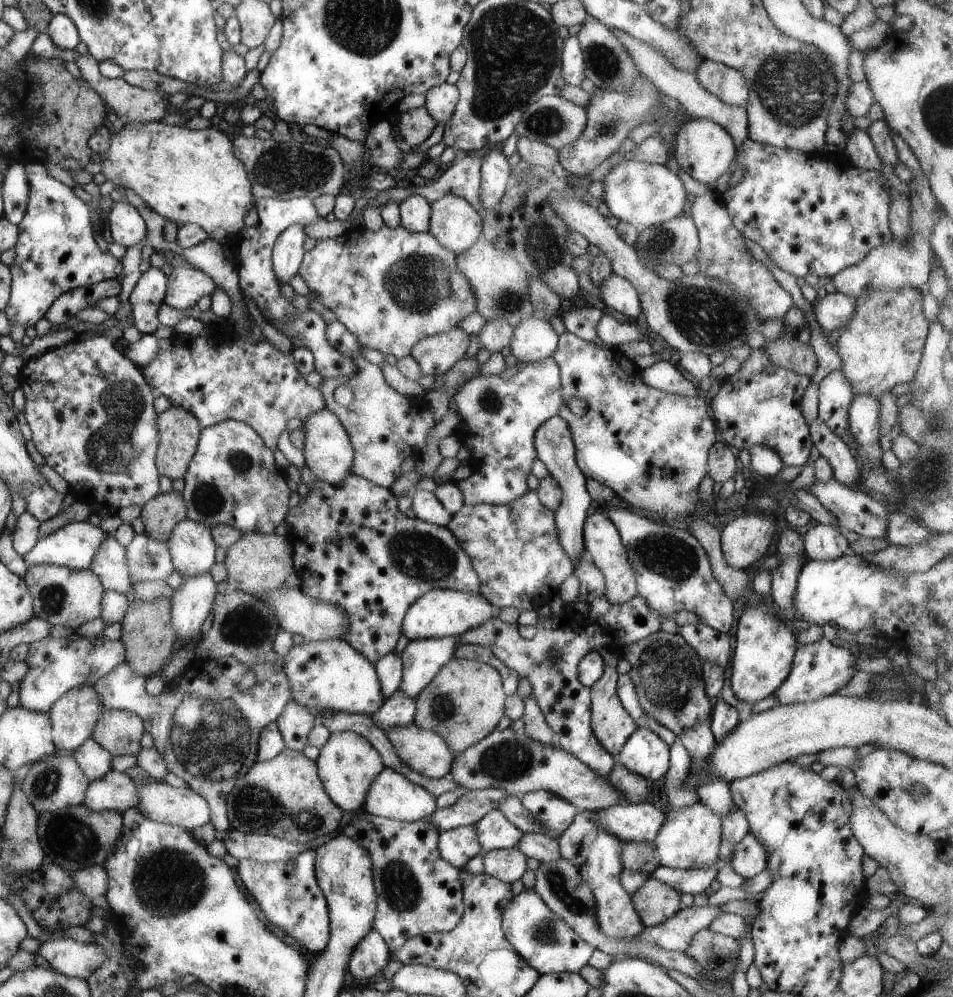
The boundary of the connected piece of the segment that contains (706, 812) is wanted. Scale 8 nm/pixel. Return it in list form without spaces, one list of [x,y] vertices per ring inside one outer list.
[[[696,801],[693,805],[679,809],[665,807],[665,815],[666,820],[653,842],[660,864],[686,870],[719,862],[721,843],[719,814],[716,814],[706,803]]]

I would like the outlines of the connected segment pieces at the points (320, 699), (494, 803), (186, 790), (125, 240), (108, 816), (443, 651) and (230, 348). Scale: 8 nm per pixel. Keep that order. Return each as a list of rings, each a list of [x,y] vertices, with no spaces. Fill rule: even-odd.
[[[336,639],[331,641],[304,641],[292,647],[292,650],[282,657],[286,676],[289,680],[291,698],[298,704],[310,707],[319,714],[326,712],[347,712],[371,717],[384,704],[385,696],[381,682],[375,669],[375,663],[361,655],[348,641]]]
[[[492,787],[465,791],[452,806],[436,809],[430,824],[439,832],[464,825],[475,825],[490,811],[497,809],[506,796],[508,794],[505,790]]]
[[[166,783],[142,786],[139,807],[153,821],[178,825],[191,832],[211,819],[211,808],[201,794],[190,787],[173,787]]]
[[[126,200],[114,201],[113,208],[103,220],[110,240],[126,249],[142,243],[148,234],[142,216]]]
[[[84,803],[62,807],[54,812],[44,811],[38,817],[37,833],[45,857],[69,874],[106,862],[123,831],[123,813],[93,811]]]
[[[457,636],[411,640],[400,654],[403,662],[400,689],[415,699],[440,669],[455,658],[456,649],[462,643]]]
[[[227,321],[206,324],[206,328],[207,333],[203,335],[175,333],[170,338],[158,339],[158,354],[154,360],[140,368],[148,384],[159,396],[165,396],[172,406],[192,413],[202,429],[228,419],[242,421],[249,424],[274,452],[278,437],[290,419],[303,421],[325,407],[323,394],[316,387],[308,385],[298,370],[293,350],[284,352],[276,348],[259,328],[247,335],[236,332]]]

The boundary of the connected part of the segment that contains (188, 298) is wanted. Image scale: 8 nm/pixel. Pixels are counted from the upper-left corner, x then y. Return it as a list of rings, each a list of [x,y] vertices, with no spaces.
[[[155,253],[150,258],[154,267],[168,265],[171,271],[168,274],[168,286],[164,295],[164,304],[168,304],[176,310],[192,308],[202,296],[210,294],[218,284],[206,274],[202,268],[186,266],[185,268],[172,268],[161,253]]]

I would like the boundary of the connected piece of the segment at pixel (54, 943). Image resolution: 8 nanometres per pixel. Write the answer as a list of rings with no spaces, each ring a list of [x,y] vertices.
[[[68,937],[44,941],[36,954],[40,954],[53,969],[71,977],[87,979],[103,962],[110,960],[97,943],[84,943]]]

